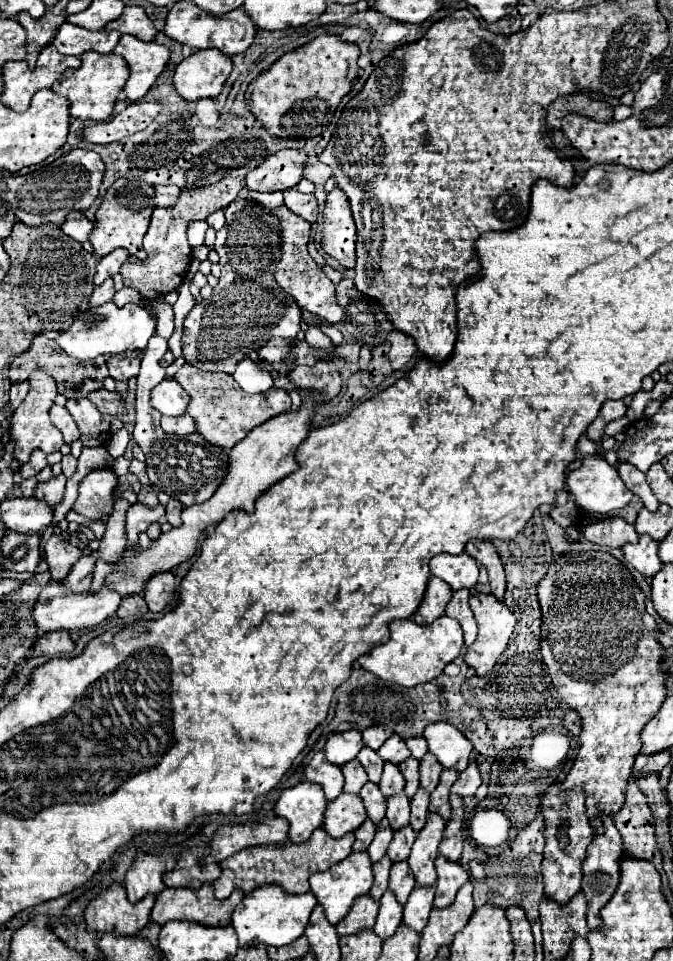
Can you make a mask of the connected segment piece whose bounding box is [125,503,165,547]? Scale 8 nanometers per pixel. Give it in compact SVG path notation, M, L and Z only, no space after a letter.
M133 503L127 511L127 547L137 547L139 543L139 533L145 531L153 521L159 521L165 515L165 507L157 505L155 509L149 509L147 505Z

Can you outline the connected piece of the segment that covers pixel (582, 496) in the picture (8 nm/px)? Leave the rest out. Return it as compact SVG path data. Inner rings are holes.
M589 455L583 459L583 465L575 471L571 471L567 475L567 491L573 497L573 501L577 503L577 507L585 509L585 511L593 511L593 513L611 513L617 511L621 507L625 507L631 501L631 491L625 487L625 483L621 481L617 467L611 467L601 455Z

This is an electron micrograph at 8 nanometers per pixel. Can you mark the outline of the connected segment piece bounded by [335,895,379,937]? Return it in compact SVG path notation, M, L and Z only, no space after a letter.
M369 895L359 897L353 903L347 917L343 917L343 921L339 921L339 925L335 925L337 935L343 937L343 935L353 935L353 933L365 931L365 929L373 929L375 919L377 919L377 907L379 907L379 903L373 901Z

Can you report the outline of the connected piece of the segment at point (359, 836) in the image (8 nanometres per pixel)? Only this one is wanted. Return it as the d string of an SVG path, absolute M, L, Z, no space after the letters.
M367 819L357 831L355 831L355 843L353 843L353 851L367 851L367 847L371 845L371 839L375 837L375 823L371 823L371 819Z

